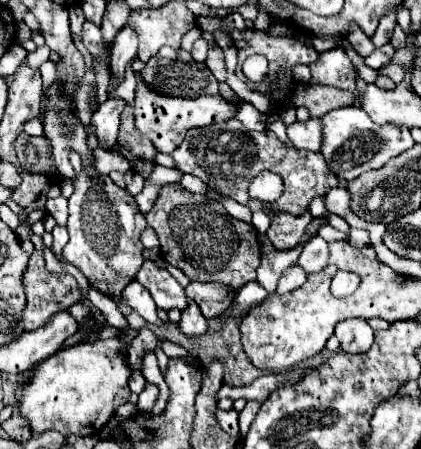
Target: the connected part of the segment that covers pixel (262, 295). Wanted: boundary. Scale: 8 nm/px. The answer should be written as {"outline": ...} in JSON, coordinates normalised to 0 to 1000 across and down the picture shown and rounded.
{"outline":[[[599,626],[599,630],[580,635],[575,644],[565,644],[556,675],[565,675],[570,688],[584,693],[584,688],[594,688],[599,679],[622,675],[632,661],[637,661],[637,648],[632,648],[613,626]]]}

